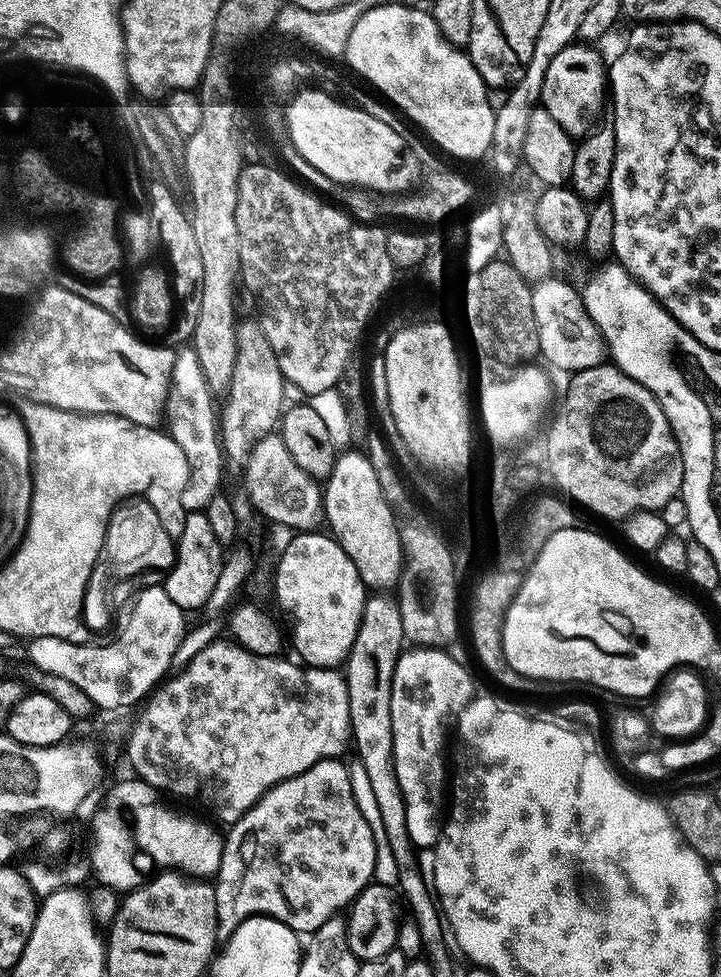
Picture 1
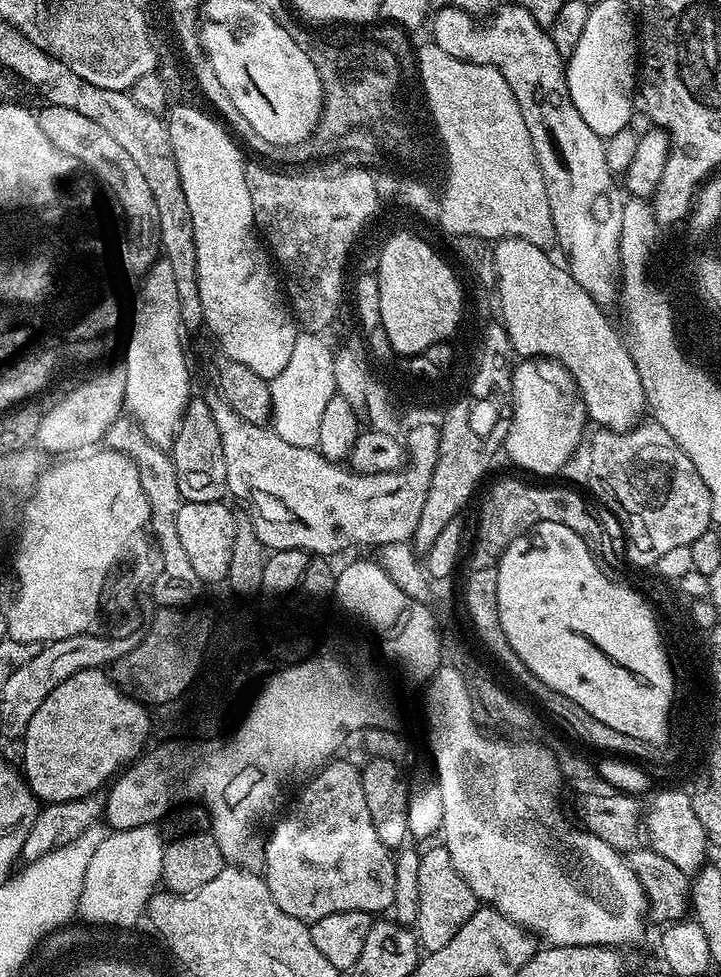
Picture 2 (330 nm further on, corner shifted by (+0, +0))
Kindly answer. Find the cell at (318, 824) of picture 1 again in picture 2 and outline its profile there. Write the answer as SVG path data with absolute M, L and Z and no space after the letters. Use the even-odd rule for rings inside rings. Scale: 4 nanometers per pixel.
M340 759L329 760L299 789L296 805L285 814L284 820L275 821L276 829L273 832L271 829L264 845L262 875L270 894L274 894L274 902L278 902L286 914L305 922L343 912L384 914L394 902L396 861L393 853L382 846L374 824L370 822L370 810L366 806L366 797L362 795L360 768Z

